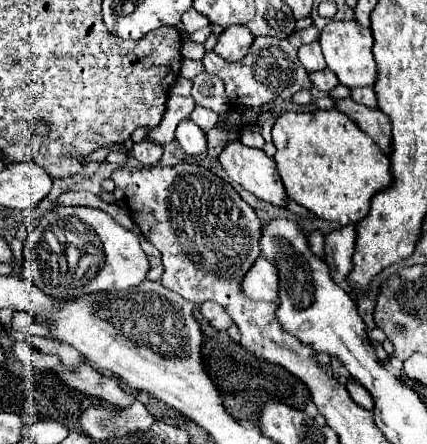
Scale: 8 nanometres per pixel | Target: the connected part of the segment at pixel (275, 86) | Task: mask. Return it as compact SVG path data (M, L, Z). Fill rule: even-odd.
M312 25L308 29L292 33L288 39L276 39L276 37L256 37L250 51L242 61L230 63L218 57L214 51L206 51L202 63L204 71L218 75L226 85L226 95L234 109L258 109L266 103L272 103L274 99L290 99L300 89L312 89L312 83L308 79L308 71L300 67L300 61L296 57L296 51L304 43L318 41L320 31Z

